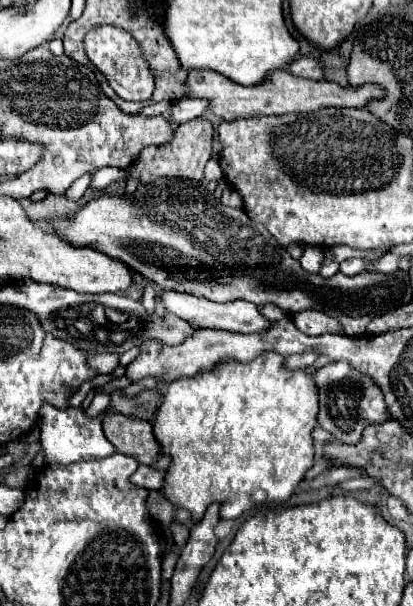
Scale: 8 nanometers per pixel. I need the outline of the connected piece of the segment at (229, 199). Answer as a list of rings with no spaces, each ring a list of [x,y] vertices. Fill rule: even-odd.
[[[227,187],[223,191],[223,197],[221,197],[221,203],[227,205],[227,207],[235,207],[235,209],[243,209],[243,199],[239,197],[239,193],[235,193],[235,189]]]

